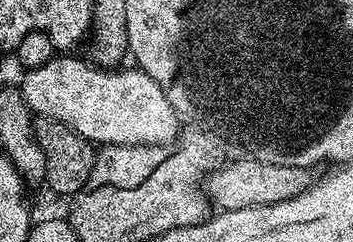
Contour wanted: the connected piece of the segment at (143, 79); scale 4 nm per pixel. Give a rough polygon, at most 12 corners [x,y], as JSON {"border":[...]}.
{"border":[[74,53],[29,68],[35,116],[95,145],[161,147],[179,117],[148,73]]}

